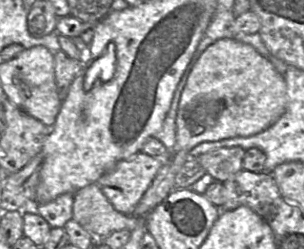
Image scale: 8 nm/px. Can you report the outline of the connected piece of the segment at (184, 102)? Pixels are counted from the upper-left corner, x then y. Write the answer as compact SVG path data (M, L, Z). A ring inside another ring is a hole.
M222 38L215 41L210 46L208 46L192 66L186 84L181 93L179 104L178 104L177 117L176 117L176 145L174 150L171 152L171 157L168 159L168 161L162 162L162 166L159 169L157 175L153 179L151 185L146 190L139 203L136 205L133 214L131 216L144 217L154 207L160 204L175 189L174 188L175 175L183 166L183 164L188 159L191 159L190 151L192 148L203 142L213 142L213 141L219 141L228 138L234 138L234 137L249 137L266 130L267 128L271 127L284 114L286 110L286 97L287 97L286 83L284 81L283 75L281 75L275 69L272 63L268 61L266 58L264 58L261 54L259 54L256 51L256 49L253 48L251 45L238 41L235 38Z

